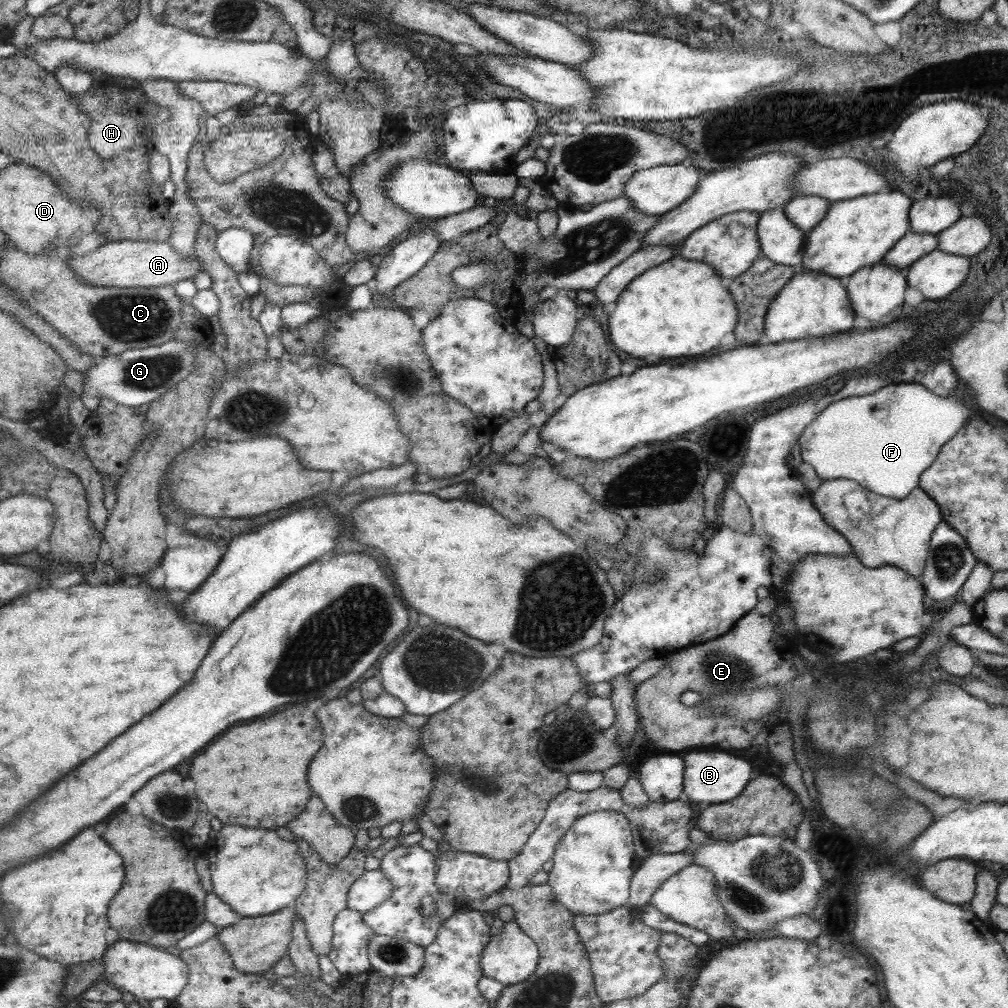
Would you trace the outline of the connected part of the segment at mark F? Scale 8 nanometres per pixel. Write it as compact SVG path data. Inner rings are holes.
M891 384L869 396L855 396L829 404L815 416L798 439L800 455L802 462L812 466L815 474L823 481L852 480L875 494L902 499L918 486L922 472L934 462L943 444L949 442L969 422L971 415L969 407L919 384Z

